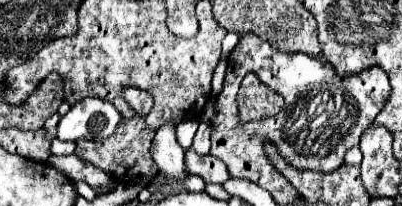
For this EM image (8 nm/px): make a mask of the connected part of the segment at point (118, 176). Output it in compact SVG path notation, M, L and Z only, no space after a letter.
M125 87L123 91L123 99L129 103L131 109L135 109L135 117L133 119L123 119L117 127L117 131L103 139L103 141L77 141L77 157L93 163L95 167L103 169L105 173L111 173L111 177L117 183L125 183L135 179L137 175L153 175L153 159L149 155L149 147L151 147L151 139L155 135L153 129L149 129L145 125L145 115L151 111L153 107L153 97L147 95L147 91L141 91L137 87Z

